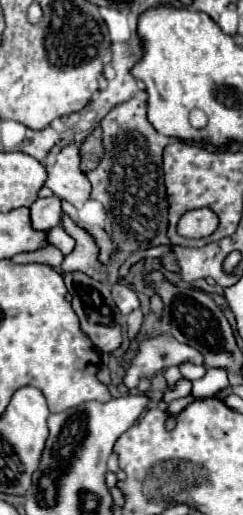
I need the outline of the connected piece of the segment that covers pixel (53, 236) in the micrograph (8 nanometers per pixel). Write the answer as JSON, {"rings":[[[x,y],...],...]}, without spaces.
{"rings":[[[56,225],[56,227],[48,233],[48,241],[50,241],[52,245],[56,245],[64,255],[70,255],[70,253],[74,251],[74,247],[76,247],[76,241],[74,241],[60,225]]]}

